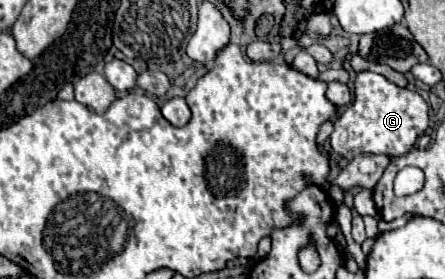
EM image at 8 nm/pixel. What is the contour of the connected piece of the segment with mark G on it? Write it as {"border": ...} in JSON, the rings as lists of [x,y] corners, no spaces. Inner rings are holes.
{"border":[[[359,73],[351,107],[333,123],[335,129],[329,137],[331,147],[347,161],[361,153],[381,153],[387,157],[405,155],[429,127],[427,111],[429,105],[419,93],[401,89],[377,73]]]}

